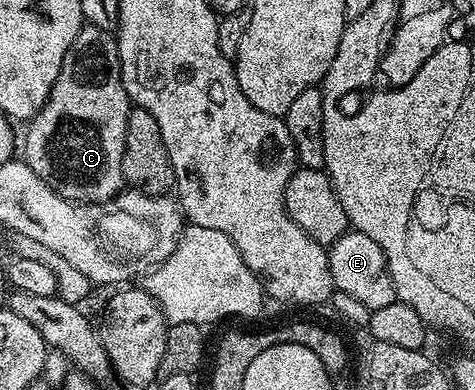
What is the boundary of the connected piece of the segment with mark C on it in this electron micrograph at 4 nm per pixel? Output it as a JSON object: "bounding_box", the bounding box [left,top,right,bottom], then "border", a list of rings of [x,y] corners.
{"bounding_box":[22,24,130,205],"border":[[[85,24],[84,28],[80,30],[80,34],[74,39],[72,46],[68,48],[68,54],[62,63],[62,71],[58,71],[58,79],[54,83],[46,103],[38,110],[35,117],[27,122],[26,129],[28,129],[28,134],[22,137],[22,160],[28,164],[30,171],[34,171],[34,175],[41,177],[55,193],[62,195],[62,199],[77,201],[79,205],[102,205],[111,202],[111,197],[120,188],[125,188],[126,185],[124,172],[122,171],[122,155],[126,147],[126,123],[128,122],[129,108],[130,102],[126,95],[126,87],[122,83],[122,75],[120,74],[120,56],[118,55],[115,36],[109,30]]]}

